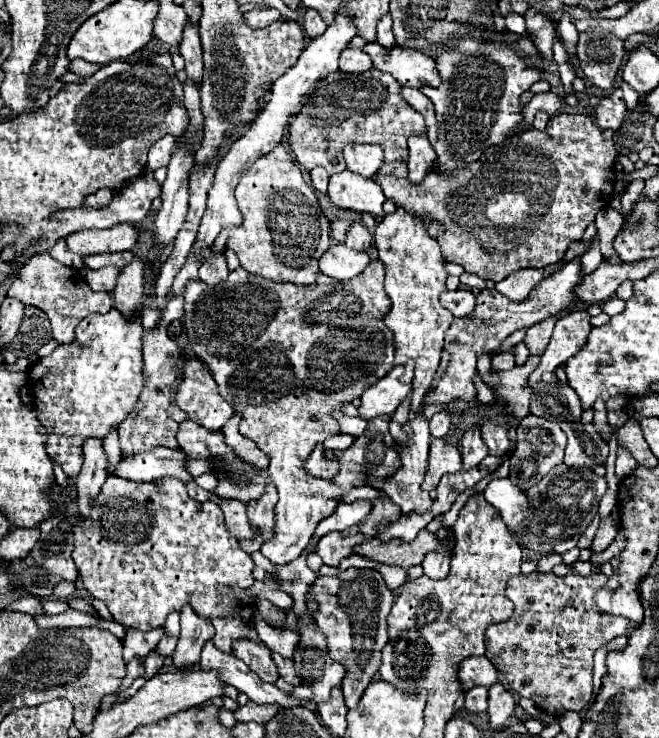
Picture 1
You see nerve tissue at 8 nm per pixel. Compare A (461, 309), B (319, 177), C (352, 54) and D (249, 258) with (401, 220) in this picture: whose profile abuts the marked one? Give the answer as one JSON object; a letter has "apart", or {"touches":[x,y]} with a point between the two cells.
{"A":{"touches":[443,305]},"B":"apart","C":"apart","D":"apart"}

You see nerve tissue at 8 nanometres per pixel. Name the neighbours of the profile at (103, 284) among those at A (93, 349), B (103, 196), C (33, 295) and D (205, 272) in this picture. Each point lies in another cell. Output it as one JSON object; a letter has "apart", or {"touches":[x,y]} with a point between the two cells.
{"A":"apart","B":"apart","C":{"touches":[93,289]},"D":"apart"}

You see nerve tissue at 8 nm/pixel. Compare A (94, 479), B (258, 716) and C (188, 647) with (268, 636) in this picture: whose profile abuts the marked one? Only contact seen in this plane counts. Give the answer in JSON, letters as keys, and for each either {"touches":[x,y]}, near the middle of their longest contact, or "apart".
{"A":"apart","B":"apart","C":"apart"}

